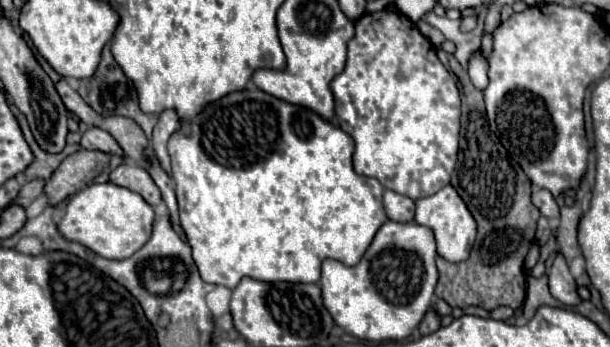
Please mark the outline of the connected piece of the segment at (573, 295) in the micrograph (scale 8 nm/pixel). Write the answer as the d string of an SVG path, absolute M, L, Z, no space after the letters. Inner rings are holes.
M557 251L557 257L551 265L551 269L547 271L549 275L549 289L551 289L551 295L561 301L563 305L577 305L581 299L577 295L577 285L575 285L575 279L571 277L569 269L567 269L567 261L565 257Z

